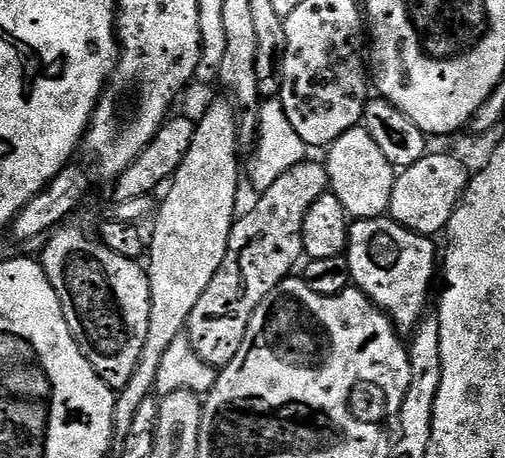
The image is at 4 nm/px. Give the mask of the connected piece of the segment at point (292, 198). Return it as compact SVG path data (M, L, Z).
M307 159L300 162L292 171L286 171L272 183L272 187L265 189L257 208L244 218L235 220L230 238L228 239L228 251L224 255L224 263L220 263L220 271L212 275L212 283L208 283L208 291L200 295L196 307L192 307L192 315L186 324L185 336L189 337L190 345L196 351L204 363L215 367L221 367L230 362L240 351L240 343L244 343L244 335L252 315L258 304L269 295L273 289L285 281L295 272L294 264L303 260L302 232L304 231L304 215L308 215L308 207L320 199L330 188L330 176L326 174L325 164L321 160Z

